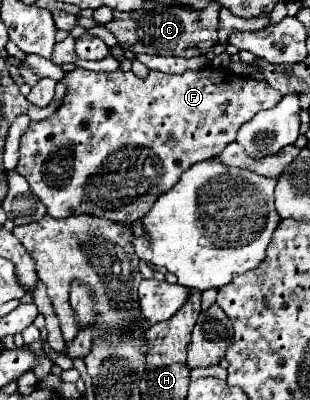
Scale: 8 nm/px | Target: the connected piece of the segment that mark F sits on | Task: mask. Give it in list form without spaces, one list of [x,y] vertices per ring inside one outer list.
[[[75,67],[65,73],[61,83],[67,87],[67,93],[59,109],[43,121],[31,121],[21,137],[17,173],[27,179],[31,191],[41,199],[51,217],[67,219],[85,213],[117,223],[133,223],[149,213],[157,197],[167,193],[183,171],[197,161],[221,153],[225,145],[235,141],[237,129],[245,121],[263,109],[275,107],[283,97],[263,79],[213,67],[181,75],[151,71],[145,79],[131,71],[95,73]]]

